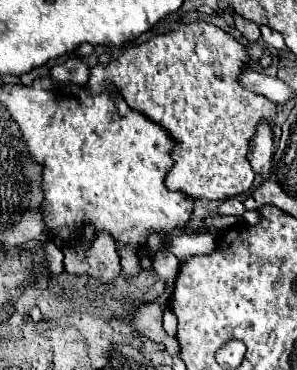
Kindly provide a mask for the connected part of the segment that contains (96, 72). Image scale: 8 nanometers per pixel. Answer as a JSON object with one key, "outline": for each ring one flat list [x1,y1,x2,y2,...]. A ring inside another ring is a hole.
{"outline":[[199,21,181,24,172,33,158,35,144,45,128,47,116,61,106,67,92,67,86,89,90,91,90,95,102,95,110,91,110,85,116,87,118,95,130,109,142,113,168,131,168,135,176,143,170,151,174,165,164,179,170,191,184,193,190,199,226,201,238,197,240,193,246,193,252,187,254,171,246,159,248,143,256,133,256,125,260,123,260,119,272,121,272,117,276,115,276,105,272,101,244,91,244,87,238,83,238,75,246,69,246,65,248,55,246,47,240,41,213,24]]}

